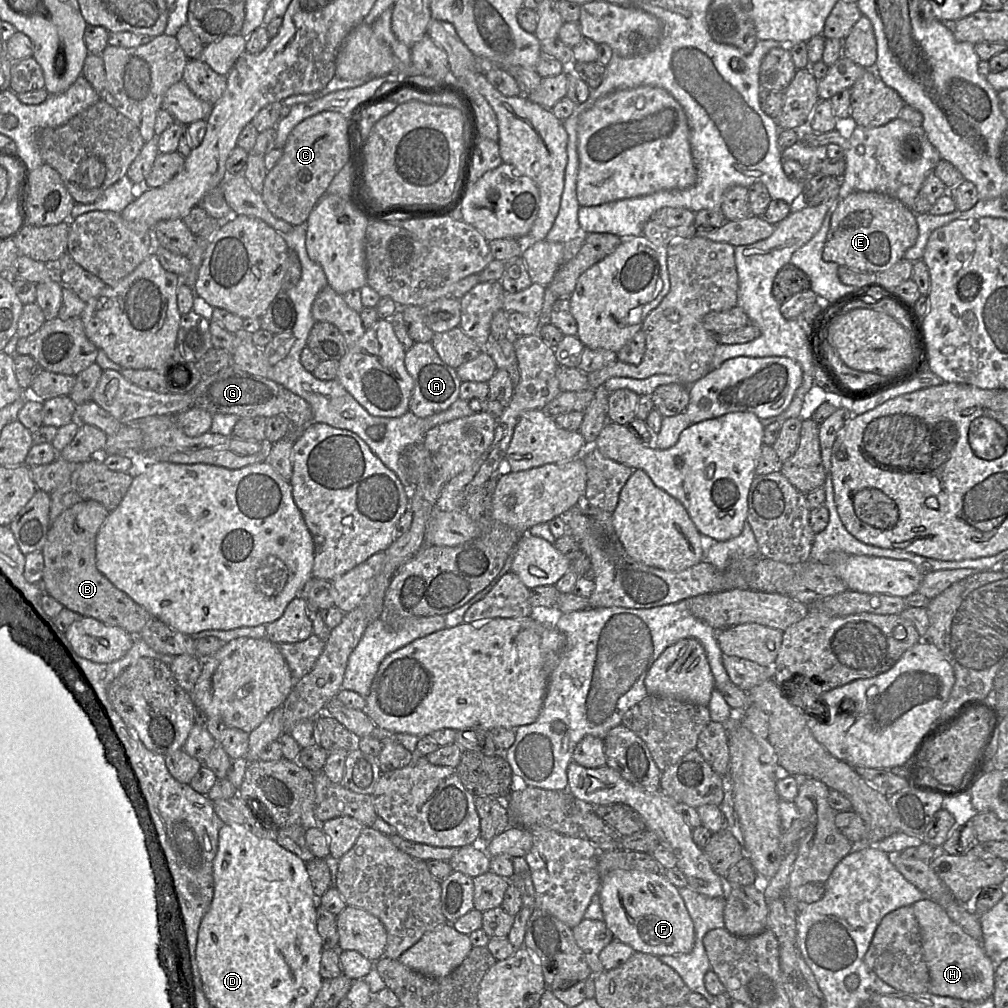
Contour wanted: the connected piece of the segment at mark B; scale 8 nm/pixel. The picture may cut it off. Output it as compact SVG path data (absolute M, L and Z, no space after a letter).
M98 501L78 502L63 511L49 526L42 548L44 592L60 602L64 608L89 616L111 626L119 626L137 637L145 624L154 617L141 605L119 590L96 567L96 536L109 515Z

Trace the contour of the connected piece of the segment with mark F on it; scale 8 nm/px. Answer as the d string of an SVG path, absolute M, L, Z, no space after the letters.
M614 870L602 878L598 895L603 910L604 922L612 932L614 939L628 944L635 952L664 956L687 954L693 949L695 943L693 921L678 888L663 873Z

